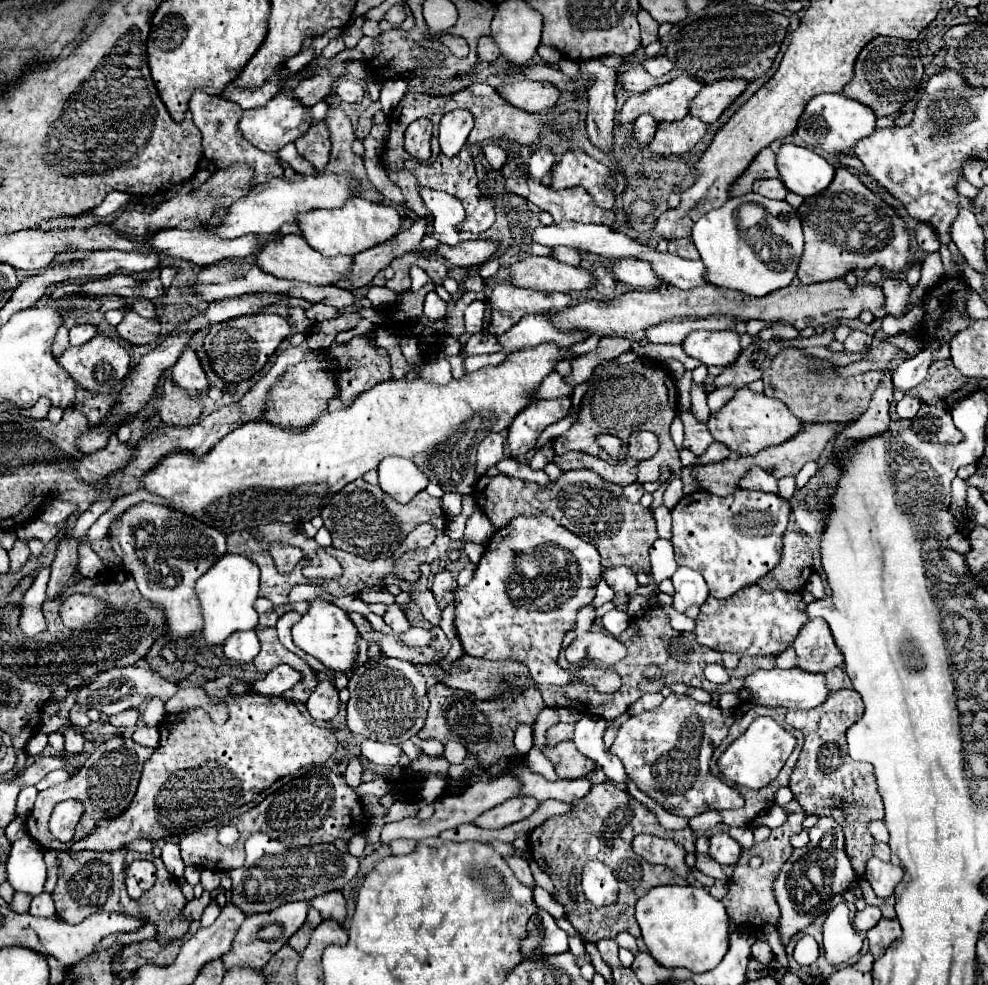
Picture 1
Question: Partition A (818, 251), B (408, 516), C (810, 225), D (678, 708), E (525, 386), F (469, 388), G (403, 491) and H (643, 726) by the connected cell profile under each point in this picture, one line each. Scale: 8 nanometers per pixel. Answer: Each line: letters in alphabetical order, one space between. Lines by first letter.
A C
B
D H
E F
G

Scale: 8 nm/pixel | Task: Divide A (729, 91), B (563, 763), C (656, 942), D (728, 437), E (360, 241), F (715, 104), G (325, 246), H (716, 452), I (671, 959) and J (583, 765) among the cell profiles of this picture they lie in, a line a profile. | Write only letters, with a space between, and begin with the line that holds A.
A F
B J
C I
D
E G
H

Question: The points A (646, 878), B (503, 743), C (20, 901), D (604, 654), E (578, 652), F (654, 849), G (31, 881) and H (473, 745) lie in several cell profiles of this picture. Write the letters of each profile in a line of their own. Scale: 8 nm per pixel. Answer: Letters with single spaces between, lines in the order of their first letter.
A
B H
C
D E
F
G

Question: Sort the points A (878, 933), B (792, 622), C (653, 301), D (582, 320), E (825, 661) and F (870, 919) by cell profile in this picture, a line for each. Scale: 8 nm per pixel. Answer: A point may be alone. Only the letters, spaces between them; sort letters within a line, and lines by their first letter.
A
B
C D
E
F

